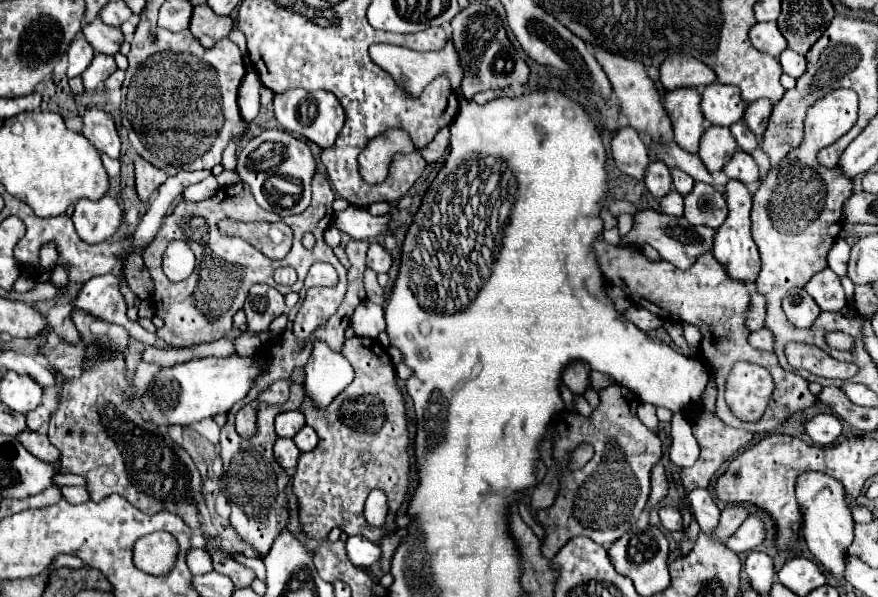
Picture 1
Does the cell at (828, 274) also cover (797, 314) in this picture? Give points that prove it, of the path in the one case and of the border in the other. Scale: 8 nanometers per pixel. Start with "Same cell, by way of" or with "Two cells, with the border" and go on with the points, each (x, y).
Two cells, with the border (805, 286), (806, 291), (814, 298), (814, 301), (816, 301), (821, 311)

